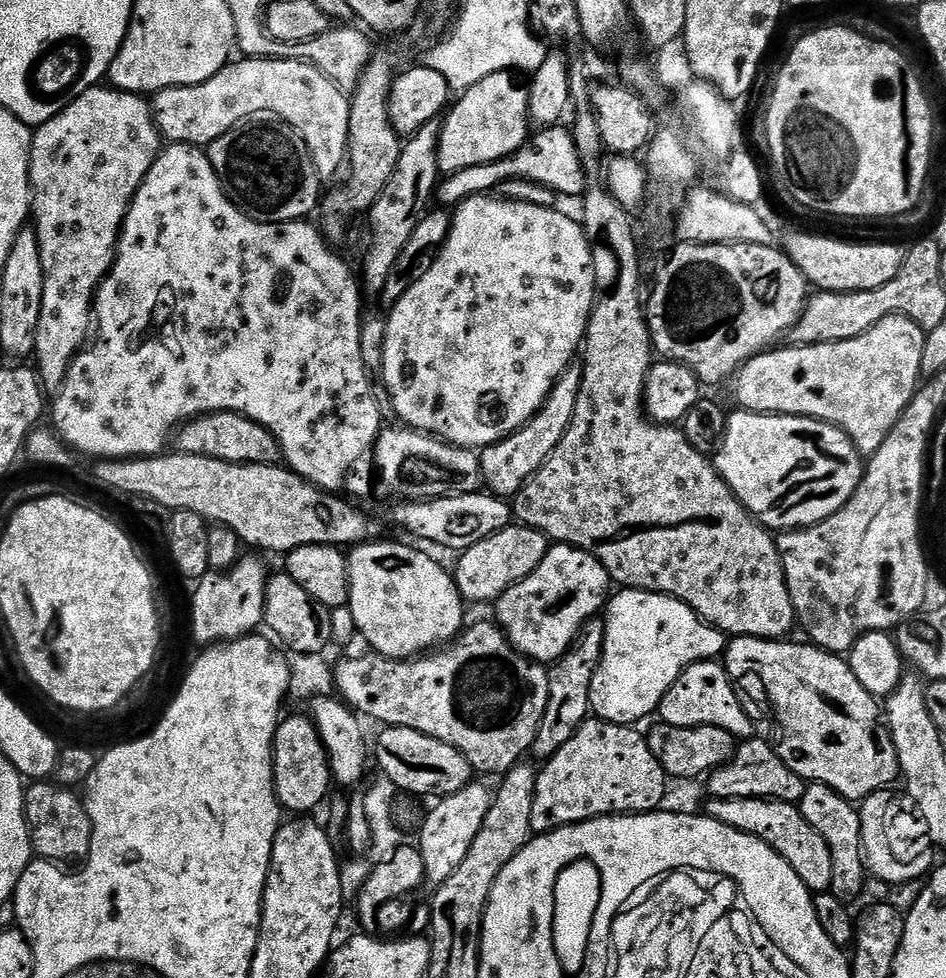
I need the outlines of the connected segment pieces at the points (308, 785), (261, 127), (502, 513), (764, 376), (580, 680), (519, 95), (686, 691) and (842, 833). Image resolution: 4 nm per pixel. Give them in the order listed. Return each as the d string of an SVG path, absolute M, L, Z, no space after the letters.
M311 715L288 716L280 721L274 734L272 747L272 769L276 797L280 800L281 809L292 811L292 814L312 814L312 811L329 799L328 787L333 787L332 767L328 761L328 751L316 729Z
M256 122L251 126L237 126L231 128L222 138L207 145L208 161L214 166L218 174L224 193L247 216L260 220L264 224L288 224L291 220L303 220L311 217L311 212L317 211L322 200L322 181L314 162L308 153L306 142L292 127L283 122Z
M481 490L461 496L439 496L436 500L396 502L392 508L392 520L420 540L429 540L444 548L463 550L490 538L490 534L498 534L498 530L507 528L513 523L514 508L507 499Z
M887 316L866 334L850 338L846 342L811 344L810 346L773 347L747 360L736 373L736 400L741 409L782 416L809 416L827 424L843 428L854 442L861 457L871 458L886 442L890 430L902 418L904 411L916 396L922 384L922 346L925 329L919 328L909 316Z
M603 619L587 620L582 626L580 635L568 653L548 668L548 701L542 714L542 722L538 726L538 734L530 749L533 761L547 762L589 719L592 712L590 702L590 682L594 682L594 674L598 670L598 662L602 658L606 626Z
M511 71L490 74L464 90L459 97L461 100L447 109L440 125L438 146L441 173L501 160L518 151L530 138L528 88L520 85L515 78Z
M703 660L691 664L682 675L666 690L658 709L658 716L663 723L670 726L693 728L694 726L718 726L737 738L748 738L753 735L752 716L742 710L738 694L730 682L723 663L716 660Z
M809 783L805 787L798 805L802 818L826 838L826 846L830 846L830 862L834 862L834 878L832 879L832 895L845 902L863 893L864 883L869 878L869 871L865 867L865 858L862 838L862 822L860 821L860 808L853 801L840 796L830 786L825 784Z

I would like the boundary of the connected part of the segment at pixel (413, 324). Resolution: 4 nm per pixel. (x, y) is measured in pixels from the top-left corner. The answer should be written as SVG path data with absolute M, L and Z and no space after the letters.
M485 194L482 196L470 196L464 200L455 209L452 215L452 226L450 234L446 238L446 242L441 246L440 252L436 255L436 260L430 266L430 270L426 270L426 274L422 274L422 278L418 278L418 282L414 282L414 286L410 286L410 290L406 290L406 294L402 294L402 298L398 298L396 304L391 305L390 311L387 313L386 319L386 350L384 351L384 377L386 378L386 386L392 395L392 412L400 415L407 427L417 432L428 432L432 436L439 436L445 440L447 444L453 444L459 448L471 448L473 450L483 450L502 442L510 434L517 432L522 426L526 426L526 422L530 422L530 418L534 418L534 414L538 414L538 410L546 402L546 398L550 394L550 390L556 385L556 379L559 378L565 370L573 367L575 358L581 351L584 343L584 336L588 333L588 319L592 317L592 308L596 305L596 270L594 268L594 258L592 257L592 243L588 241L588 236L584 233L583 223L579 219L576 220L566 213L560 212L559 207L547 208L546 206L534 206L528 202L518 202L517 200L506 200L496 194Z

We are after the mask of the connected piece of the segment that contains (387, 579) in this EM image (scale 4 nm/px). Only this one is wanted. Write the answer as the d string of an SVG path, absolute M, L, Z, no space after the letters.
M381 538L375 542L355 545L347 553L350 598L346 607L354 614L359 639L369 644L377 656L389 656L391 660L411 660L429 650L439 649L456 639L465 627L466 601L460 595L455 575L448 572L432 556L411 548L408 544L395 544Z

